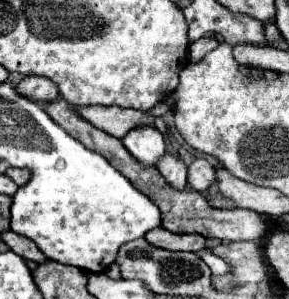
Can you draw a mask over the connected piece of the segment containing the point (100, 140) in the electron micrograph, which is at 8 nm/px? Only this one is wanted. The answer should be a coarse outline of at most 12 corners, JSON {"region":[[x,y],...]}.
{"region":[[58,97],[44,111],[100,153],[162,213],[172,233],[264,241],[268,217],[212,209],[192,189],[172,189],[120,139]]}

